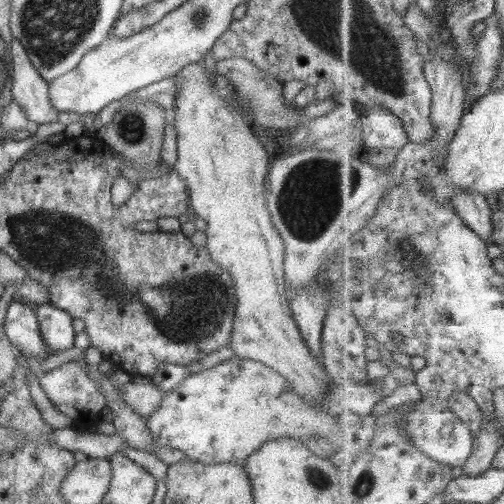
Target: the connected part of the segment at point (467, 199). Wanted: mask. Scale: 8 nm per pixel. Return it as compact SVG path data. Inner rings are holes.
M460 191L454 194L454 206L462 219L486 241L492 241L495 232L494 210L486 195Z

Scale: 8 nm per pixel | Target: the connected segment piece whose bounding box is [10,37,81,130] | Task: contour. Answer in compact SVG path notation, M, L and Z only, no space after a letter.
M16 37L12 39L11 44L11 57L12 57L12 79L13 84L11 87L11 94L16 104L20 105L20 108L24 109L26 117L28 117L31 125L37 130L40 130L42 126L48 123L57 123L68 126L71 130L77 130L80 125L80 115L75 112L66 112L56 110L50 102L49 96L49 83L40 77L38 70L34 68L26 49L22 46L22 43Z

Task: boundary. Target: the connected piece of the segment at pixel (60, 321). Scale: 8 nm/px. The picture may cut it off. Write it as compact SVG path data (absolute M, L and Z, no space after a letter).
M48 302L38 305L36 314L48 356L74 346L77 332L72 324L73 316L70 316L66 310Z

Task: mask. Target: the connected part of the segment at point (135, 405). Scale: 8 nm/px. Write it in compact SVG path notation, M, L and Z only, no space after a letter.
M131 380L128 384L120 386L120 397L126 405L134 409L134 412L149 418L150 414L160 406L164 393L151 382L140 384Z

